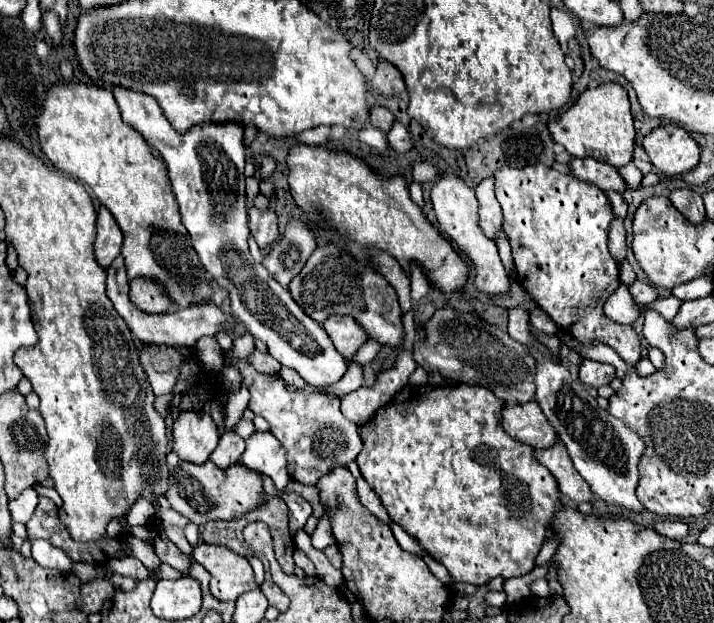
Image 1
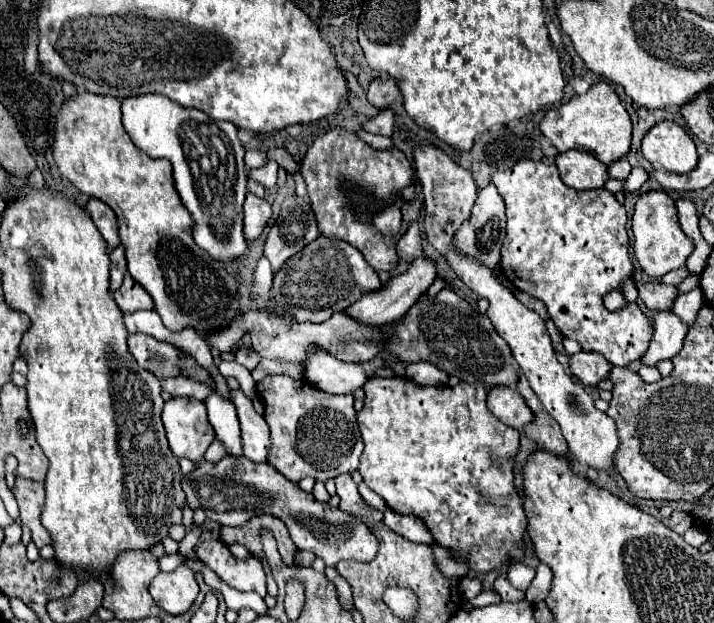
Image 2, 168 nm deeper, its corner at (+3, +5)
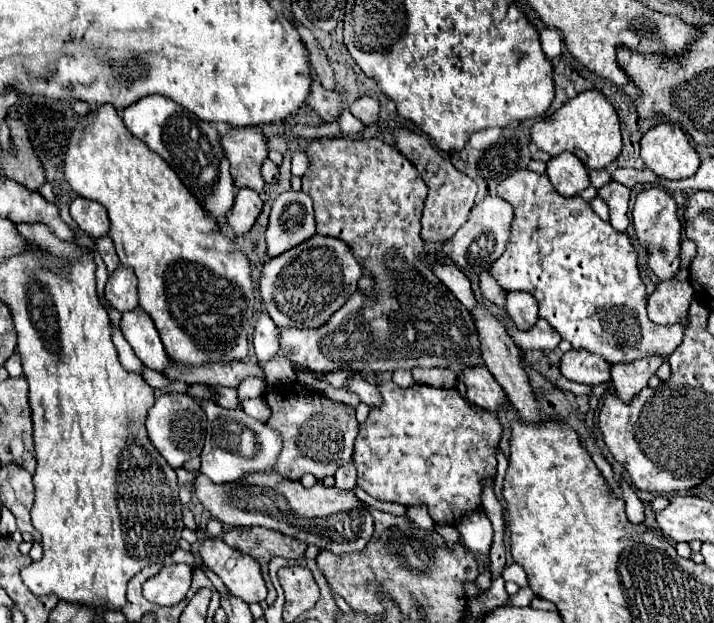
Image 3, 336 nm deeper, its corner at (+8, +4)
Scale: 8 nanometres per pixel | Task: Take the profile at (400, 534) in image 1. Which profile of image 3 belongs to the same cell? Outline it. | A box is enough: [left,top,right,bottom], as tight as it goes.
[405,508,435,530]

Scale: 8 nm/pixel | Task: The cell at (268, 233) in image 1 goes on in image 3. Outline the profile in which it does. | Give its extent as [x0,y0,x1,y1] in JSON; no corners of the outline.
[227,188,263,236]

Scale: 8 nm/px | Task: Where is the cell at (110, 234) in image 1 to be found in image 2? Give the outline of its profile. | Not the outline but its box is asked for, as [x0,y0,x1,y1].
[84,199,120,251]

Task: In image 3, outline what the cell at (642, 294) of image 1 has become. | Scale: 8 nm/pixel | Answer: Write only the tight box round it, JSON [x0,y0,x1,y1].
[647,280,693,324]

